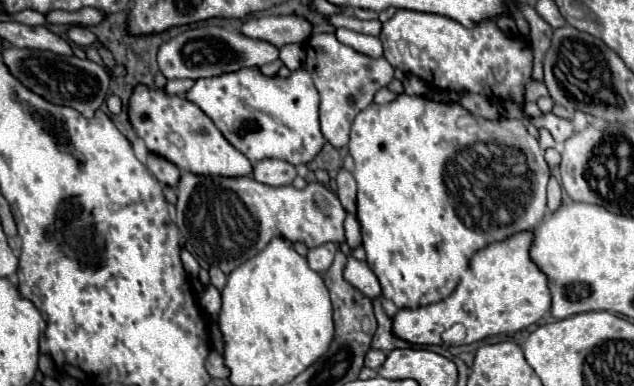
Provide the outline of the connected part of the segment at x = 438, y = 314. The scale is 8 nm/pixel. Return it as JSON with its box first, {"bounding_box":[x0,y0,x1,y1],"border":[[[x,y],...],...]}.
{"bounding_box":[393,232,551,346],"border":[[[519,232],[475,252],[467,270],[461,274],[457,288],[445,300],[421,308],[397,310],[393,316],[393,334],[409,344],[429,346],[441,344],[441,334],[453,324],[463,324],[467,330],[463,344],[471,344],[535,324],[549,310],[551,294],[545,274],[529,260],[531,238],[529,232]]]}

